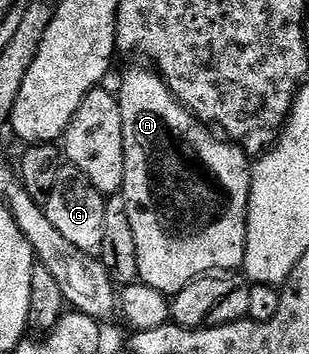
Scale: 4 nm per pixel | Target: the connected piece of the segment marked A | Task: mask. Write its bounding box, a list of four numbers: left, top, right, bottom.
[116,70,251,294]

